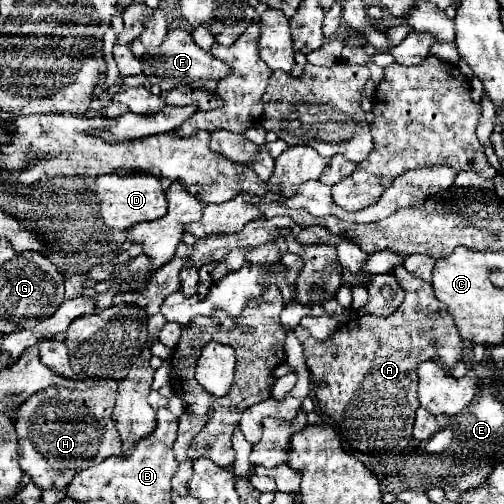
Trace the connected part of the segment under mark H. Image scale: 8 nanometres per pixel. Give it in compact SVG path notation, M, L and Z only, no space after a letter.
M42 341L40 361L56 371L58 375L68 375L76 381L76 389L50 387L44 393L32 395L14 417L14 427L18 433L18 455L22 473L30 475L40 489L66 489L74 475L90 463L100 463L108 457L120 455L122 443L118 431L110 419L118 381L84 381L76 379L70 365L68 349L62 341Z

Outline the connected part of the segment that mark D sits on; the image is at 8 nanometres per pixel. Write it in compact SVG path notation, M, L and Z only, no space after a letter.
M130 171L128 175L120 177L120 175L107 175L108 178L98 181L98 197L100 197L100 213L104 217L104 223L112 229L128 229L136 223L142 221L154 221L166 215L166 193L160 187L160 181L156 181L156 177L152 177L146 171Z

